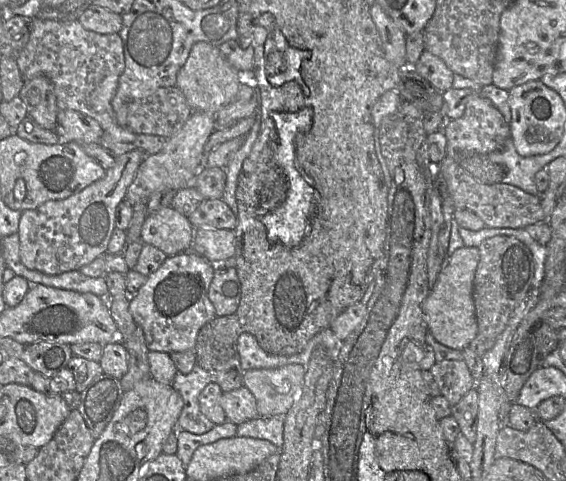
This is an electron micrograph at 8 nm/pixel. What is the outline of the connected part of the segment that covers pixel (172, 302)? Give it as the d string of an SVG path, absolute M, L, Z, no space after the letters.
M185 251L168 256L154 273L147 276L137 293L128 296L130 313L142 328L150 351L193 351L201 327L217 316L208 298L213 274L212 263L192 251Z

